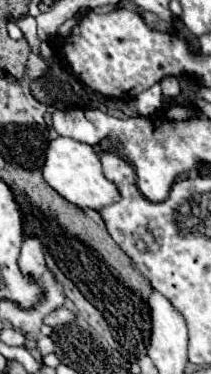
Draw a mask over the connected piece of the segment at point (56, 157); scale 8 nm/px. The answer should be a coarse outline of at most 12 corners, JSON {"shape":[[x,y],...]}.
{"shape":[[58,136],[42,174],[60,196],[100,210],[120,198],[96,150]]}

